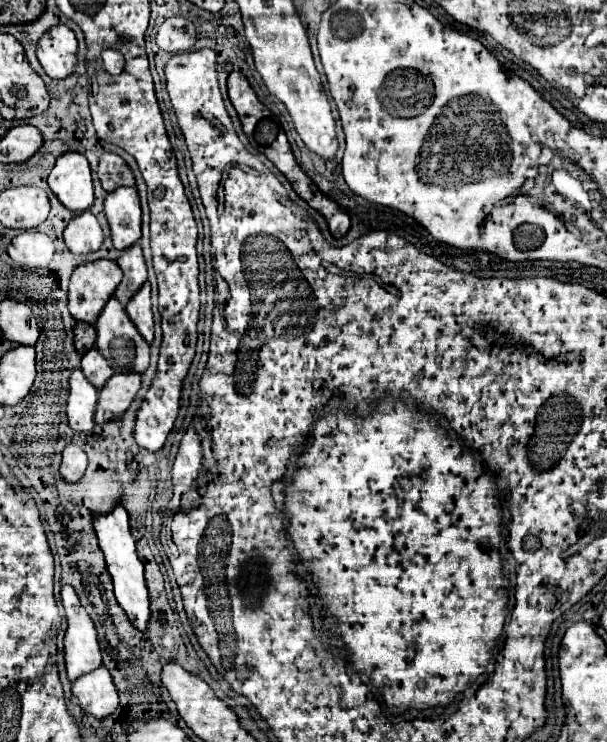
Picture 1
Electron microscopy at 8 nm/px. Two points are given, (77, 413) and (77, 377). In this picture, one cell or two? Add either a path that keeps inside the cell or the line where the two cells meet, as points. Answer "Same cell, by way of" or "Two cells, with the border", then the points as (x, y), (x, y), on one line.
Same cell, by way of (84, 395)

